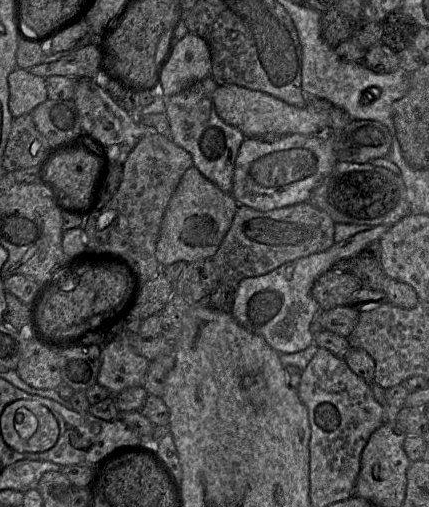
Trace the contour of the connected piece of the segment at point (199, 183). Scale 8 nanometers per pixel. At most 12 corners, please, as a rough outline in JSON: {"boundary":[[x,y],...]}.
{"boundary":[[195,166],[164,213],[161,265],[211,258],[238,205]]}

